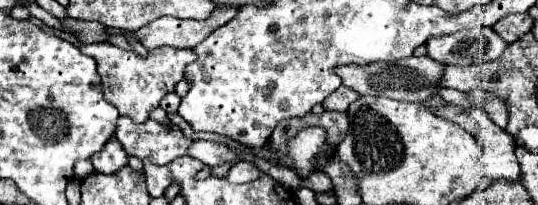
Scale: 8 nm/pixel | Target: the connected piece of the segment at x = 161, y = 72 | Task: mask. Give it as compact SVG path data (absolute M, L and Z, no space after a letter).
M54 29L54 34L62 40L67 40L77 46L83 54L89 54L89 56L93 56L97 60L97 70L99 70L99 76L103 80L105 100L111 102L119 110L119 114L131 116L135 122L145 122L149 118L149 112L159 106L161 98L165 94L173 92L175 84L183 78L185 66L189 62L197 60L197 54L193 54L193 50L189 50L189 48L185 48L185 50L157 48L157 50L151 50L147 54L147 58L143 58L143 56L139 56L135 52L121 50L121 48L109 44L109 42L81 45L75 36L66 32Z

